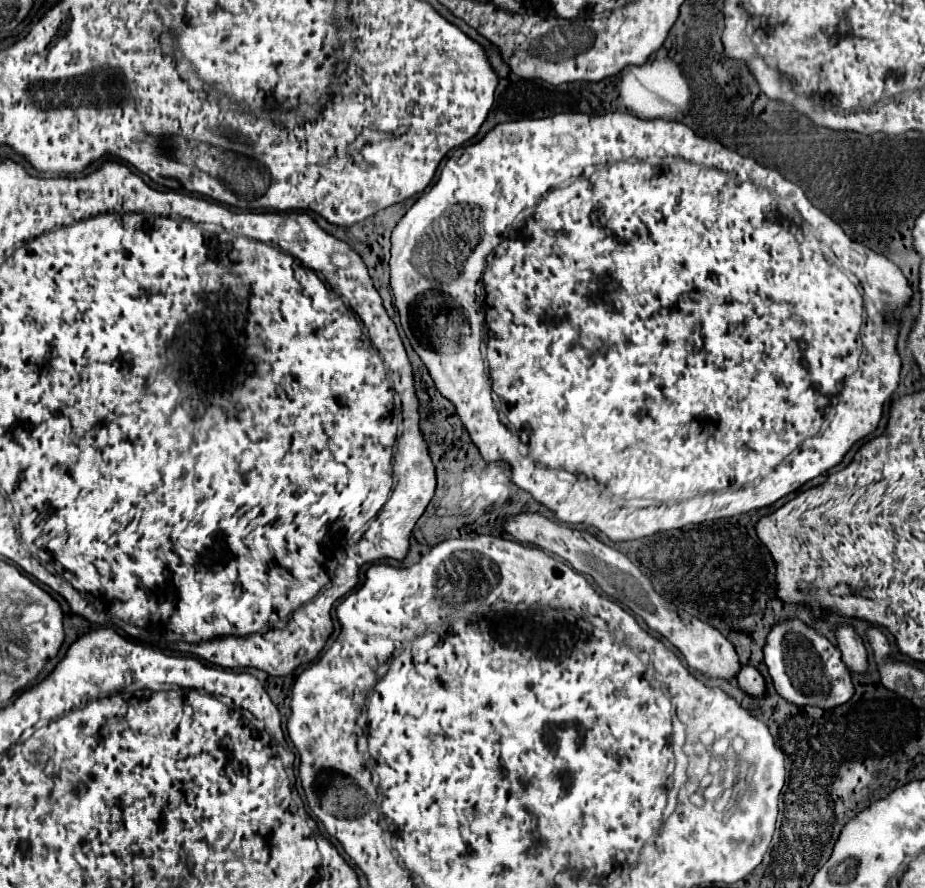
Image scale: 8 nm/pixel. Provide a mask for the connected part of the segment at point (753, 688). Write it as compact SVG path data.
M742 665L742 669L736 675L736 681L752 697L762 697L764 695L764 677L760 675L760 671L756 667Z

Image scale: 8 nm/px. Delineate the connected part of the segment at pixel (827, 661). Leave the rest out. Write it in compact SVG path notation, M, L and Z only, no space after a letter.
M780 619L772 625L762 651L778 695L794 705L830 709L846 703L854 693L848 667L840 659L840 651L824 635L800 619Z

